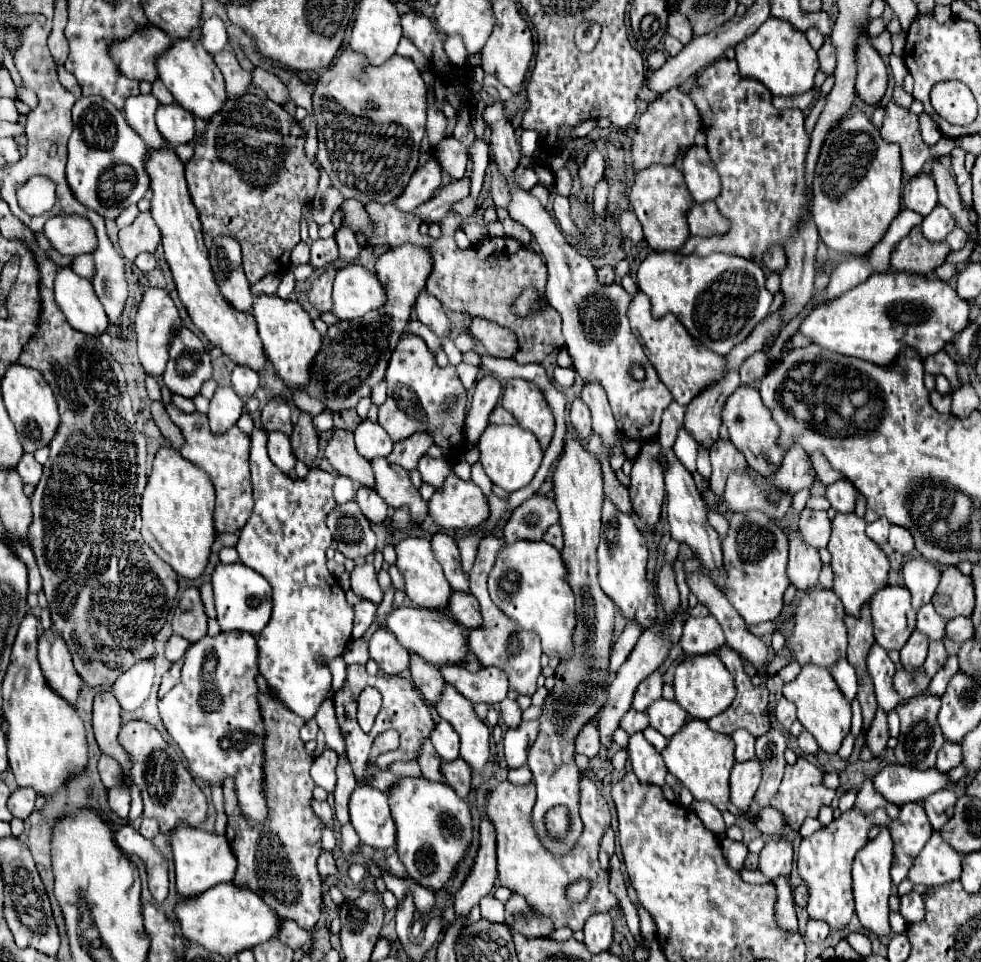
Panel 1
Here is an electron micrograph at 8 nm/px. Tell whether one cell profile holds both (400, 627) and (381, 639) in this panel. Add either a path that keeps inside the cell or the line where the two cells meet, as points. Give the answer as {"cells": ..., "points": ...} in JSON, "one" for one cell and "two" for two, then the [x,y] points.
{"cells":"two","points":[[386,629],[388,629],[398,639],[398,642],[402,644],[404,648],[407,648],[411,653]]}

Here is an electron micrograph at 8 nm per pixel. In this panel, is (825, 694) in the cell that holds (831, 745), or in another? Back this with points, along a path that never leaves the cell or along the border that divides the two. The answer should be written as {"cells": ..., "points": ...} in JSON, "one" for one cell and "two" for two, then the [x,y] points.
{"cells":"one","points":[[828,720]]}

